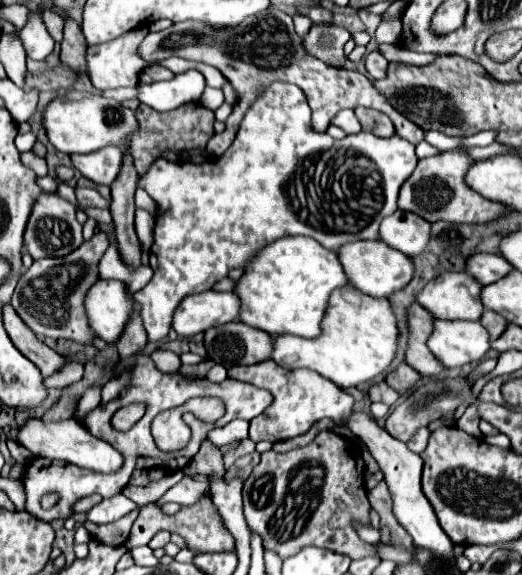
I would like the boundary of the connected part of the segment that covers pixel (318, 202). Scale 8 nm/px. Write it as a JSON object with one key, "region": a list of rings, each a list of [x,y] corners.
{"region":[[[271,84],[269,88],[261,90],[259,98],[255,100],[255,104],[247,110],[239,132],[233,140],[233,144],[225,150],[225,154],[213,158],[207,156],[201,164],[189,162],[189,160],[179,160],[179,162],[169,162],[165,158],[157,158],[151,168],[139,178],[139,186],[155,200],[157,204],[157,214],[155,214],[155,242],[151,246],[151,268],[153,268],[153,278],[151,282],[139,290],[135,294],[135,300],[141,304],[141,318],[147,330],[147,340],[149,342],[157,342],[163,340],[169,330],[171,330],[171,320],[173,320],[173,312],[179,306],[179,302],[195,292],[205,292],[211,290],[211,286],[215,282],[219,282],[221,278],[225,278],[229,274],[229,270],[233,268],[245,268],[247,262],[251,260],[251,256],[261,250],[263,246],[275,242],[277,238],[283,236],[309,236],[313,240],[317,240],[321,246],[329,248],[329,250],[339,250],[339,246],[347,244],[347,242],[355,242],[355,240],[379,240],[379,224],[385,216],[393,214],[397,210],[397,196],[399,196],[399,188],[401,184],[409,178],[409,174],[415,170],[417,164],[417,156],[415,156],[415,146],[409,144],[407,140],[403,140],[401,136],[393,134],[391,138],[379,138],[373,136],[371,132],[359,132],[353,136],[345,136],[343,140],[335,140],[329,134],[319,134],[311,128],[311,110],[309,104],[305,100],[305,94],[295,86],[295,84]]]}

